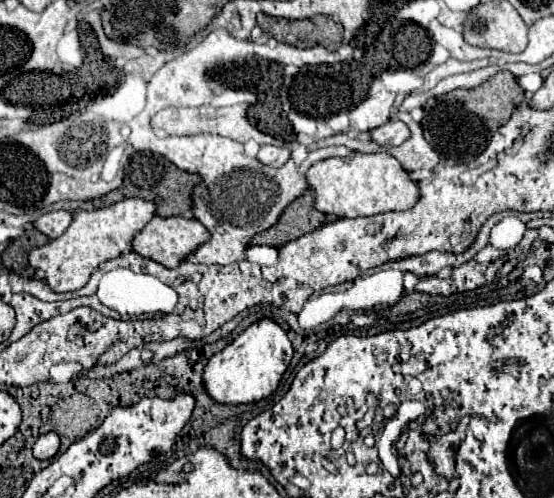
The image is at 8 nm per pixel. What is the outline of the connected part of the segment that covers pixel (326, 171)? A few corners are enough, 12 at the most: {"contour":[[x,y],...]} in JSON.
{"contour":[[389,153],[323,159],[305,179],[335,217],[403,211],[415,181]]}

